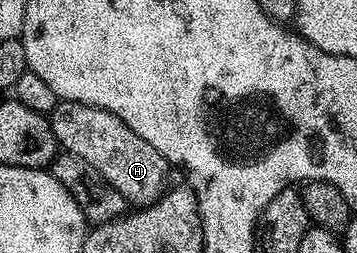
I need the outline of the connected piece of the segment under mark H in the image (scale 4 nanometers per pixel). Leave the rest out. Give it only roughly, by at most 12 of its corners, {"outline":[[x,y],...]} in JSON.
{"outline":[[56,100],[58,148],[132,206],[152,205],[167,161],[117,115]]}

